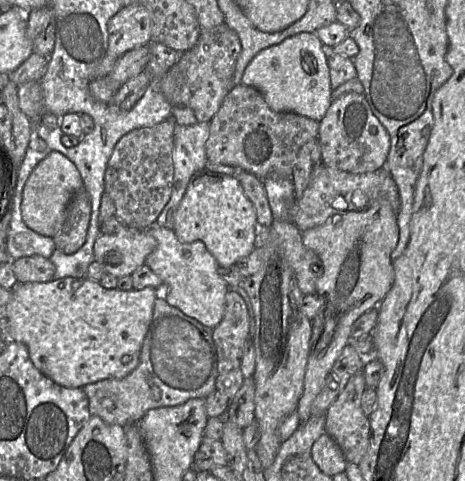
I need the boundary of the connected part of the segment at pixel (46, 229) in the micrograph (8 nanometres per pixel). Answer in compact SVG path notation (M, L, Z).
M52 151L36 165L26 181L21 205L23 222L36 233L53 238L62 229L72 197L82 188L83 180L73 162Z

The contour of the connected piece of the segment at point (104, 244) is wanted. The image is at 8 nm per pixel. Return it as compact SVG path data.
M124 227L116 234L100 234L94 243L94 257L103 266L106 274L120 278L131 275L144 265L146 257L155 247L156 240L147 230Z

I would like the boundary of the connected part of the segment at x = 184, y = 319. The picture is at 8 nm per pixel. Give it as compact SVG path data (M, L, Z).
M162 297L154 302L153 317L144 338L137 367L122 379L104 379L82 387L91 416L126 427L151 409L173 407L213 392L218 376L213 329L169 305Z

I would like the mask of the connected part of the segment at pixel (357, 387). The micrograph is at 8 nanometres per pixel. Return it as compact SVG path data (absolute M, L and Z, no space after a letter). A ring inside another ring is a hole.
M364 370L353 375L344 390L329 406L326 412L325 432L341 448L347 462L358 465L365 455L371 435L369 418L362 410L362 396L366 389Z

